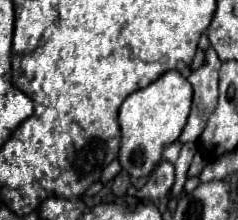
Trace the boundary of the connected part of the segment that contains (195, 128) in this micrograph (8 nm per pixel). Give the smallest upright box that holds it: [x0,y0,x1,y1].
[179,48,221,144]

